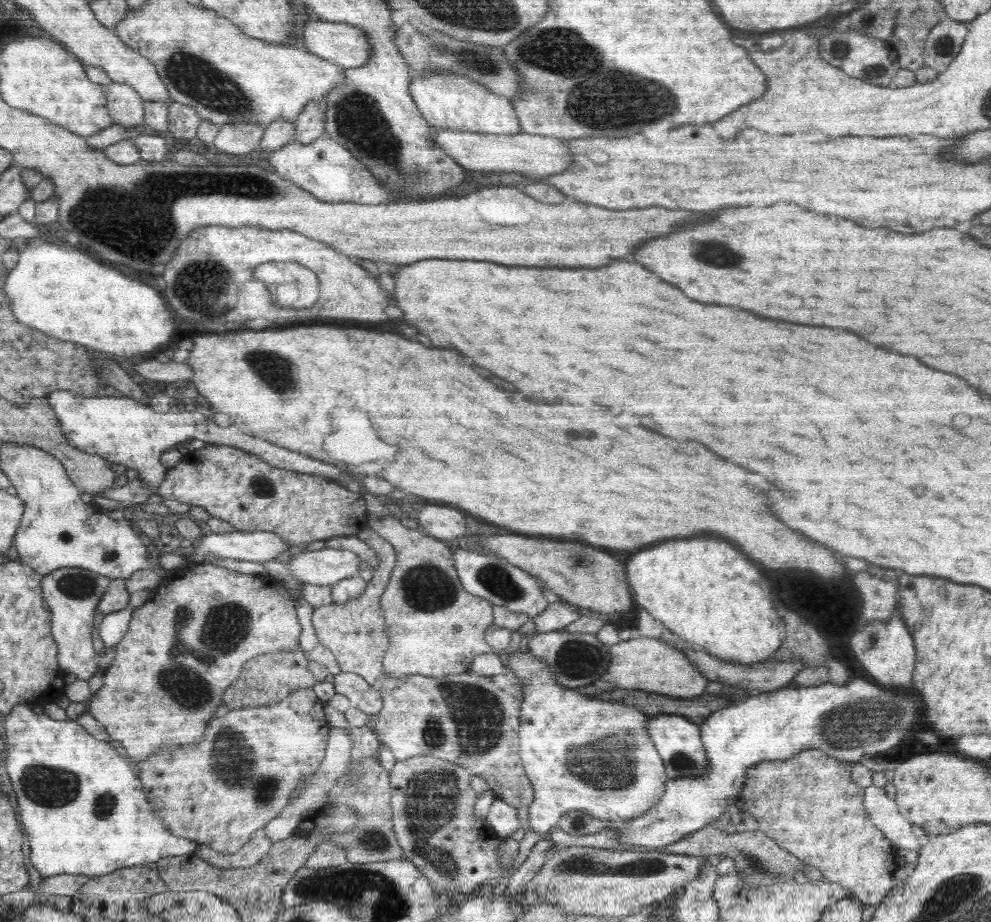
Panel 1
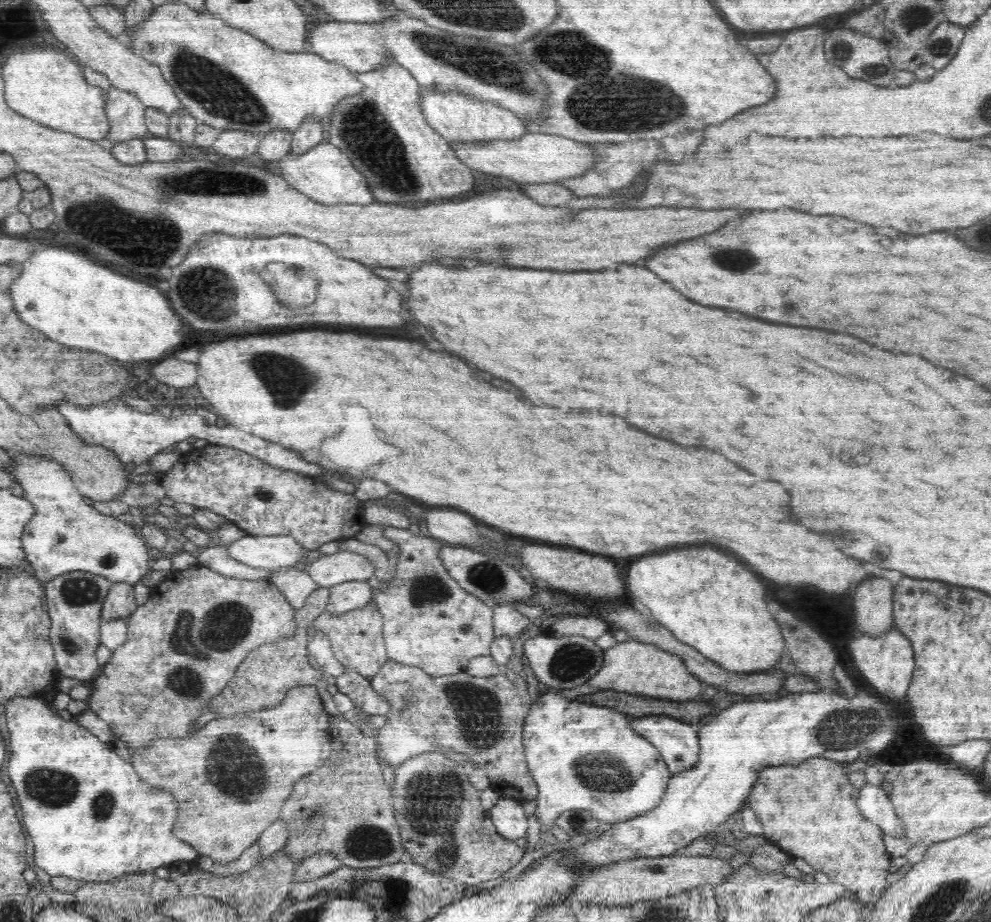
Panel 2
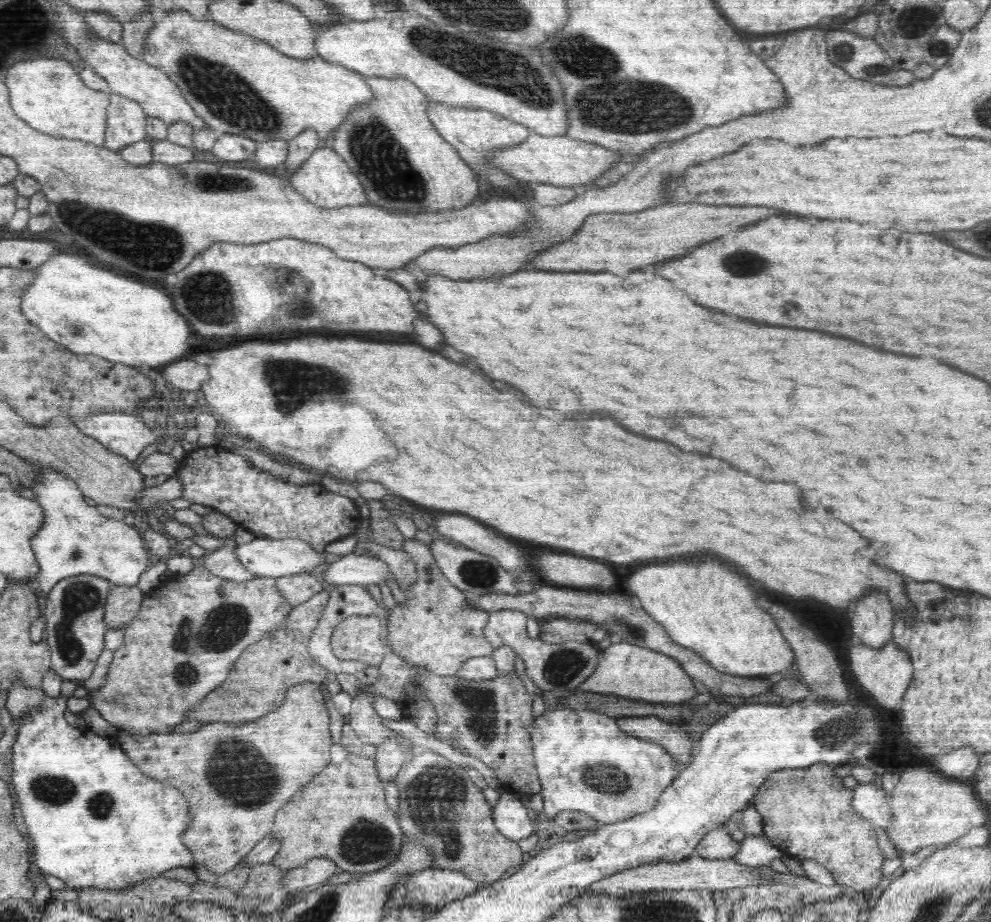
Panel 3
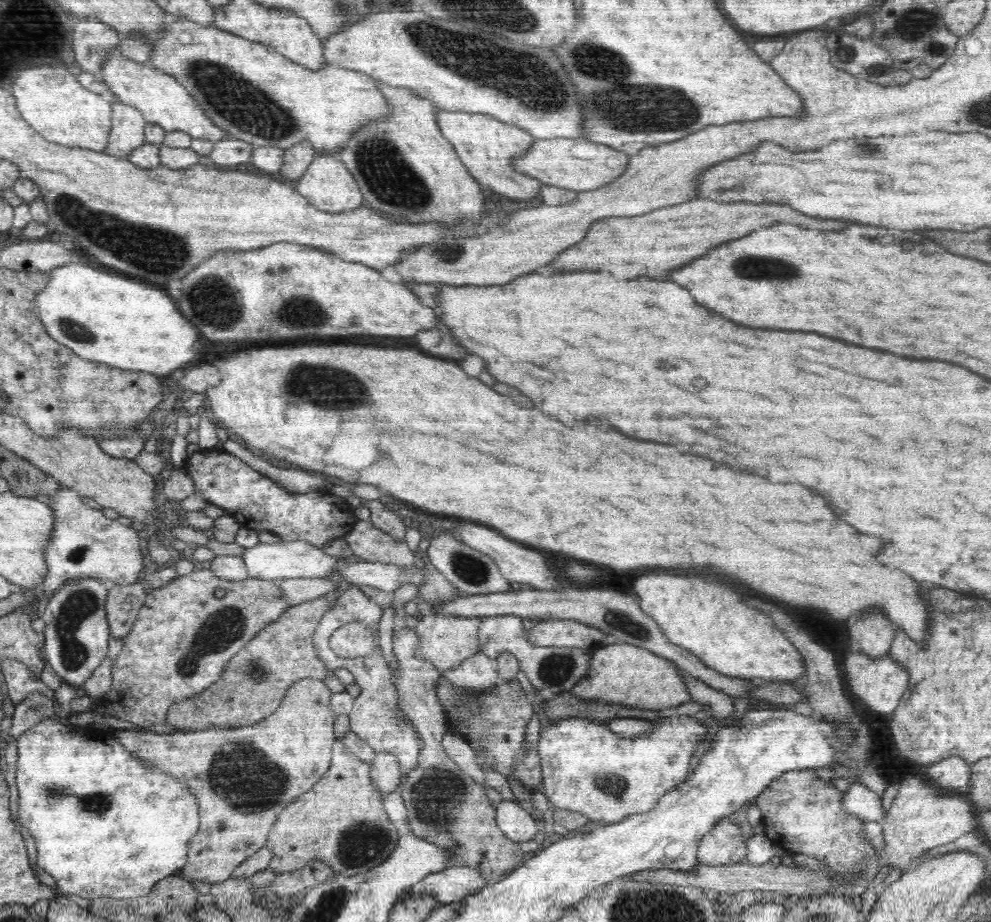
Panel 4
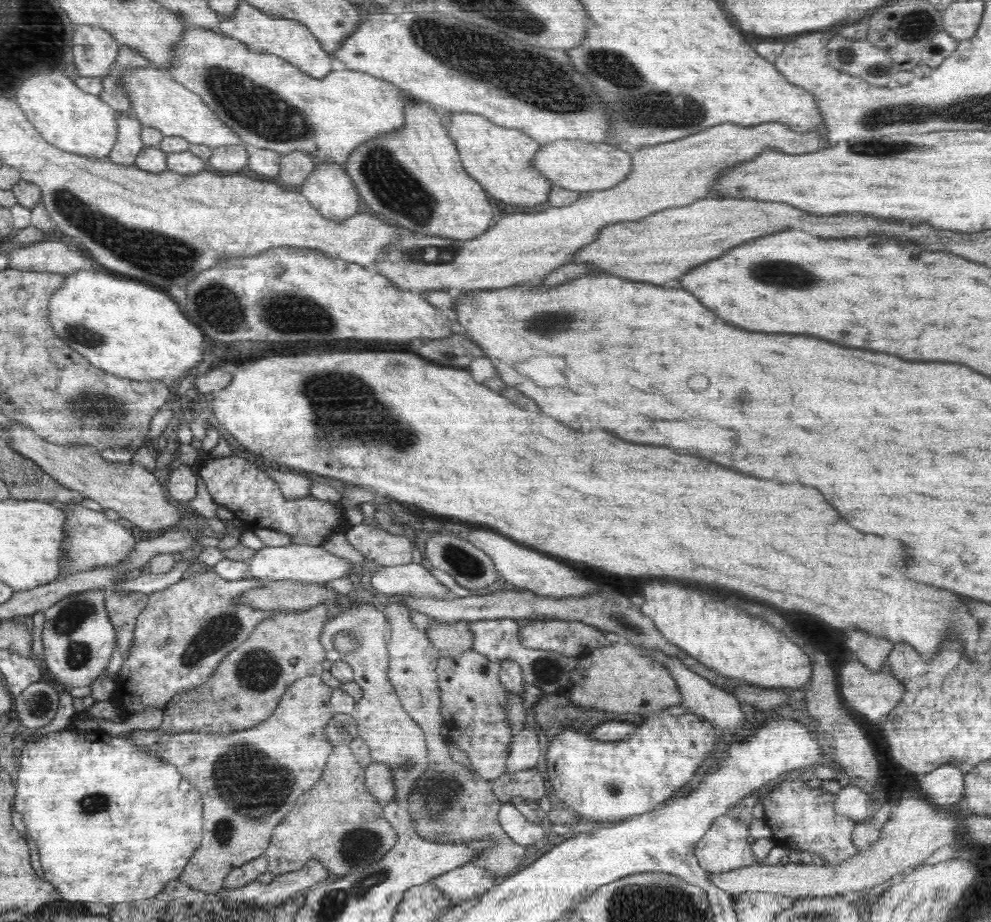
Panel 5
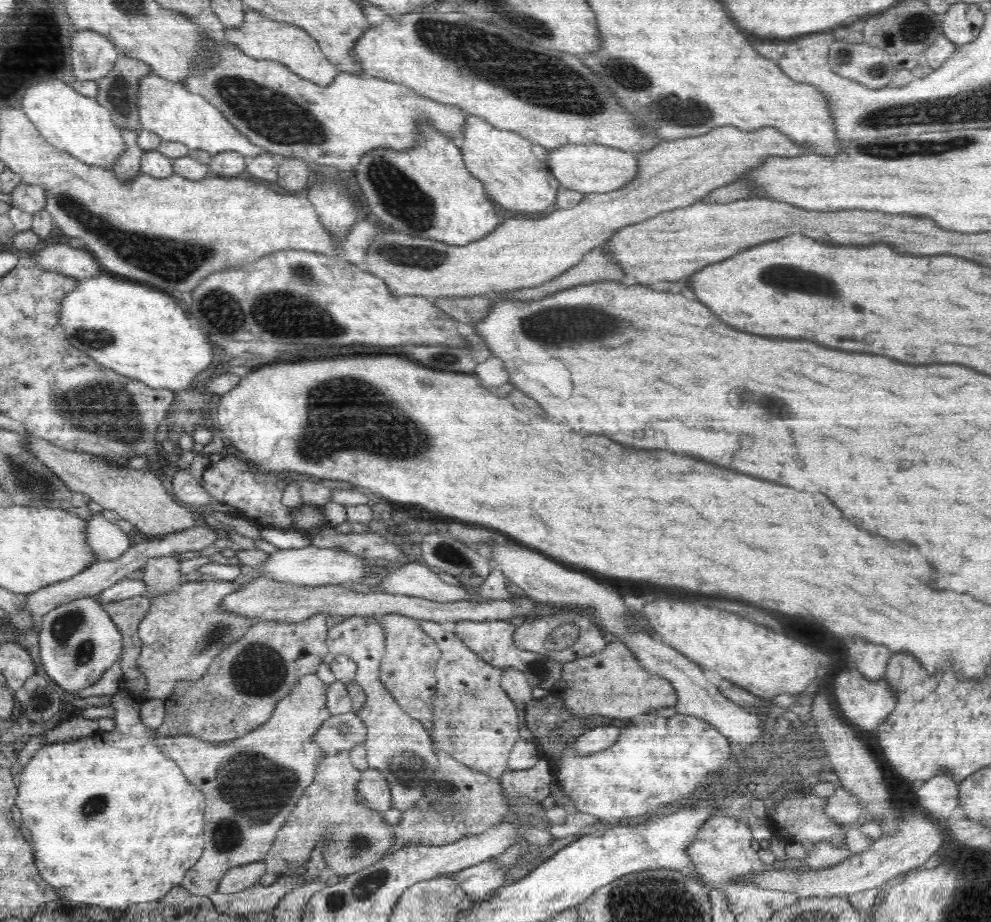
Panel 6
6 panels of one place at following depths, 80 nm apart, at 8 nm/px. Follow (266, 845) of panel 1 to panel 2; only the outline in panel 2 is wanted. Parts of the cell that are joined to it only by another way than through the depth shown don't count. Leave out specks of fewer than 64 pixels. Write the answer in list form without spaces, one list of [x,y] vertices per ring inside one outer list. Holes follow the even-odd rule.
[[[255,840],[244,852],[232,862],[229,863],[217,863],[212,861],[208,857],[198,855],[194,863],[208,873],[218,874],[218,875],[235,875],[238,873],[246,873],[251,868],[254,868],[258,862],[261,861],[260,858],[260,845],[258,845],[258,840]]]

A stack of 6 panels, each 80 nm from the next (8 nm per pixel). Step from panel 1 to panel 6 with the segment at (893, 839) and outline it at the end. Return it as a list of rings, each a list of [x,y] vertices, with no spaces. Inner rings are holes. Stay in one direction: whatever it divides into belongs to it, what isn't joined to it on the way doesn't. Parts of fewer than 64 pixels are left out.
[[[839,787],[832,796],[826,797],[824,813],[832,821],[849,828],[861,823],[862,805],[858,797],[854,797],[854,793]]]

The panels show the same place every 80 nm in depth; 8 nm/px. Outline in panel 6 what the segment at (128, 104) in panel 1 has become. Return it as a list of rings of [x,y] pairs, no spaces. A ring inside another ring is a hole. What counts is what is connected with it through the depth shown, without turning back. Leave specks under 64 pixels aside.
[[[122,129],[121,135],[126,144],[126,150],[120,158],[116,158],[114,166],[112,166],[113,172],[120,180],[134,180],[134,176],[138,176],[141,173],[141,158],[145,154],[145,151],[141,149],[141,146],[136,142],[139,131]]]

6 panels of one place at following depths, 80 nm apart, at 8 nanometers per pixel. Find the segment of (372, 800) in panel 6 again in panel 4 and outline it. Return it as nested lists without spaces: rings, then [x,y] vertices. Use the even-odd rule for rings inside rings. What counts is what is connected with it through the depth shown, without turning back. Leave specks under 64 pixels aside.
[[[390,751],[375,754],[371,763],[372,785],[382,794],[398,789],[403,773],[397,758]]]

